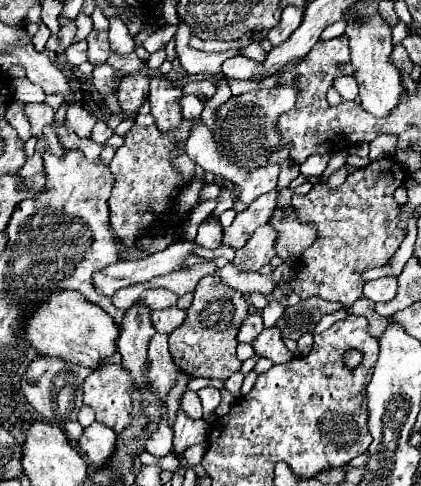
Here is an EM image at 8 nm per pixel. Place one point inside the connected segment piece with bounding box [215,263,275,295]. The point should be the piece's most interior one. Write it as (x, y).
(246, 282)

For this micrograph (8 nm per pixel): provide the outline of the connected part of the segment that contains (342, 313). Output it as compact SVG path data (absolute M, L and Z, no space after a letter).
M344 308L342 310L339 310L339 311L335 312L335 313L325 315L317 323L317 325L315 325L315 327L313 329L313 333L314 334L322 333L323 331L325 331L326 329L331 327L334 323L336 323L336 322L338 322L340 320L343 320L346 317L348 317L348 315L349 314L348 314L346 308Z

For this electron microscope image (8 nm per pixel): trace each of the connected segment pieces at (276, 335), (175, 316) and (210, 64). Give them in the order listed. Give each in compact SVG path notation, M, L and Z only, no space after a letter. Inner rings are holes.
M275 327L265 329L251 345L253 345L257 357L267 357L267 359L271 359L275 365L293 359L293 353L285 347L285 343L283 343L283 339L281 339L281 333L279 333L279 329L275 329Z
M171 307L171 309L165 309L165 311L155 311L151 313L151 323L155 327L157 333L165 333L165 335L171 335L173 329L177 329L183 319L185 319L185 311L183 309L177 309L177 307Z
M182 20L179 22L179 28L176 32L175 51L179 57L182 67L188 74L198 74L207 71L207 73L217 73L221 63L231 57L229 51L225 53L203 53L195 51L189 46L189 40L192 36L191 28Z

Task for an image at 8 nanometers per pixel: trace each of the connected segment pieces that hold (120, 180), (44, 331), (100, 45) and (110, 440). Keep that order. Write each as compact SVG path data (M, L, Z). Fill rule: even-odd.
M135 125L125 135L125 143L117 149L109 167L117 179L109 197L109 217L115 237L125 247L133 247L143 231L148 230L161 213L169 219L171 205L165 205L165 197L171 197L173 201L177 191L187 187L195 177L195 163L187 157L187 153L183 153L183 149L175 149L171 135L159 133L157 125ZM173 161L177 161L177 167L173 167Z
M63 291L51 293L47 301L39 301L39 309L35 309L27 321L25 345L35 349L39 355L61 357L85 367L101 367L105 365L105 359L117 351L117 337L119 327L111 315L107 315L99 305L89 303L81 293Z
M91 31L87 35L87 61L91 65L103 65L107 63L111 51L109 39L107 39L107 31Z
M91 423L79 437L79 447L95 465L103 465L115 451L115 433L103 423Z

